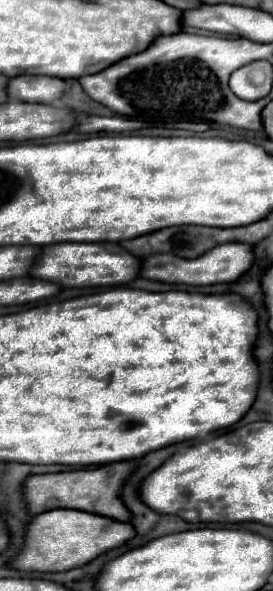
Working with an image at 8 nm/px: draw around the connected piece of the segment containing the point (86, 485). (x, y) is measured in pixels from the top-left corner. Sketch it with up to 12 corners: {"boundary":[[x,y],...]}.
{"boundary":[[132,462],[34,474],[30,514],[72,508],[130,520],[118,490]]}

